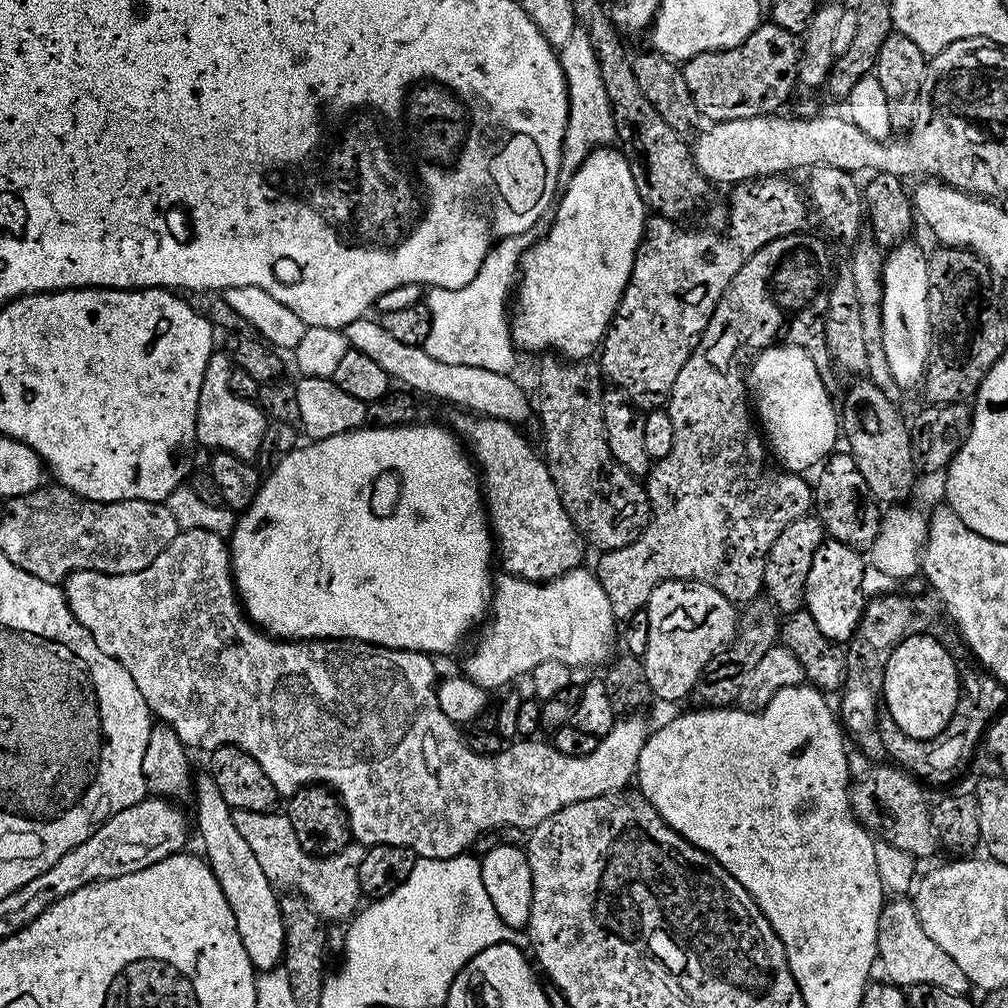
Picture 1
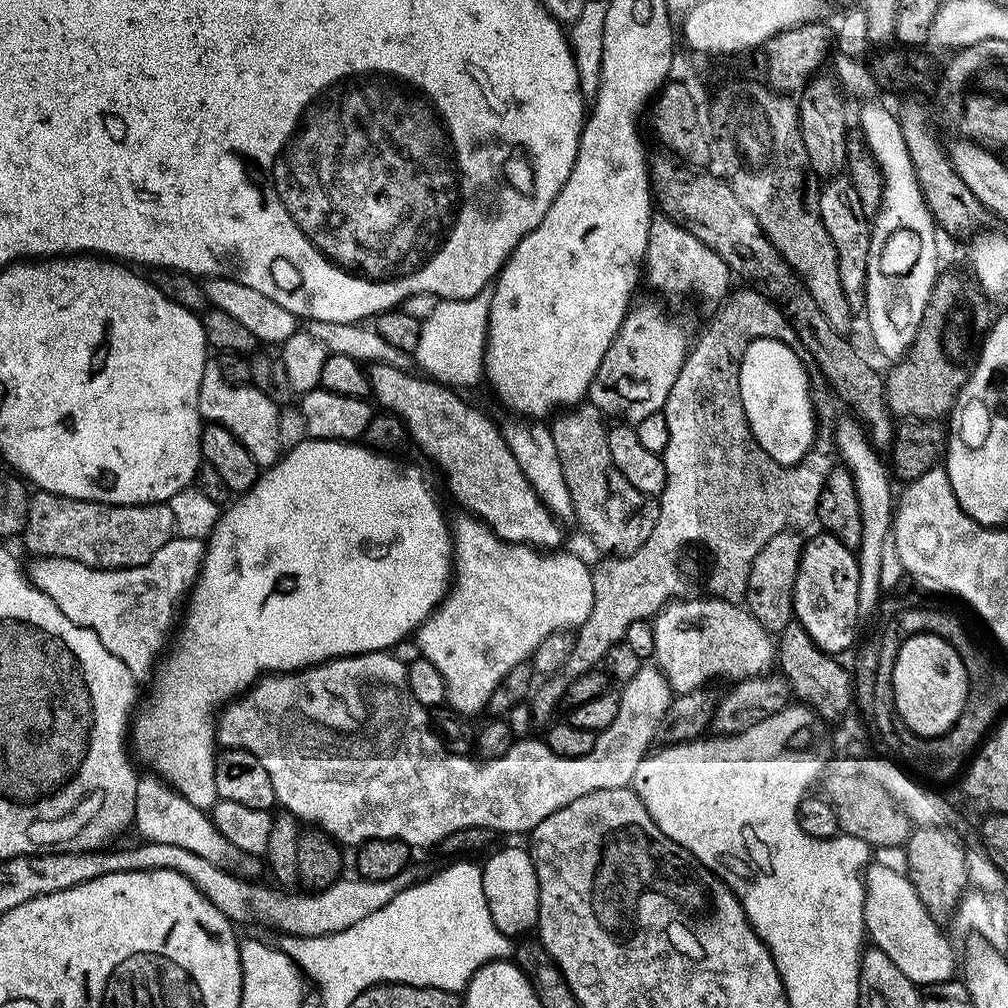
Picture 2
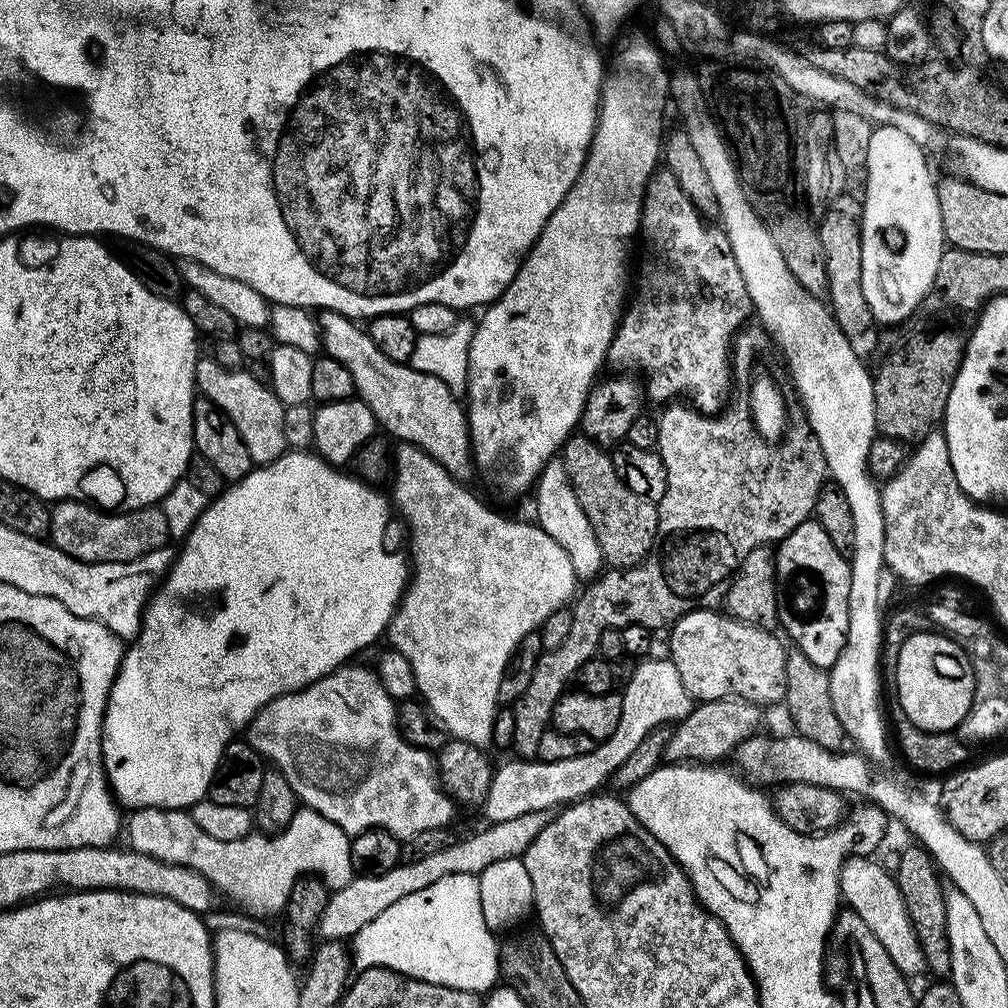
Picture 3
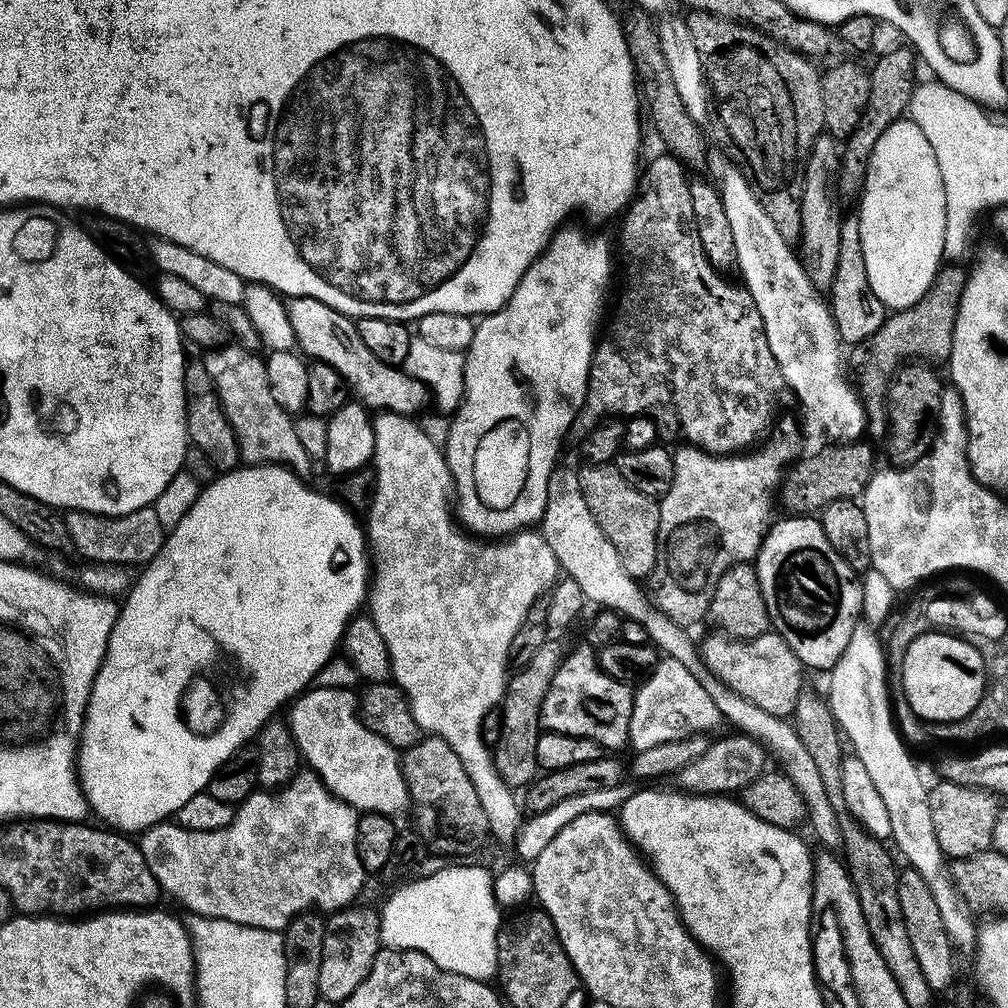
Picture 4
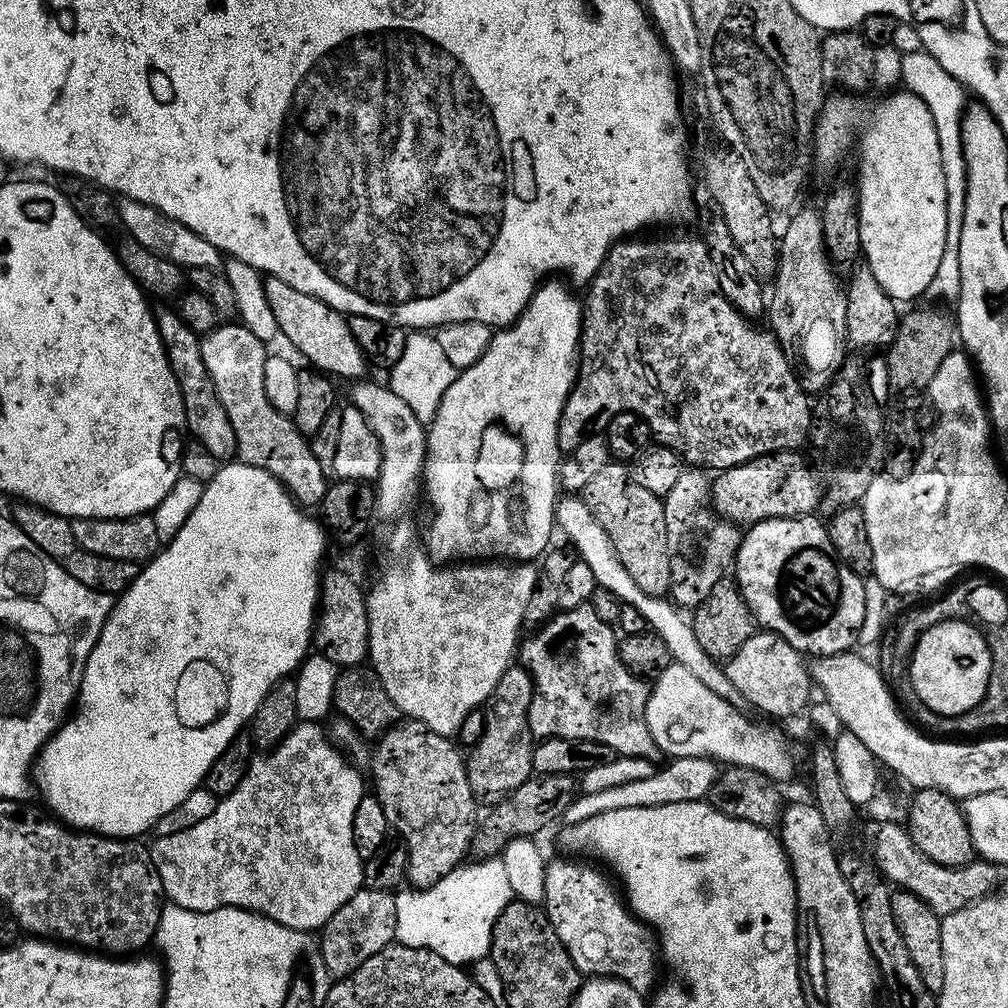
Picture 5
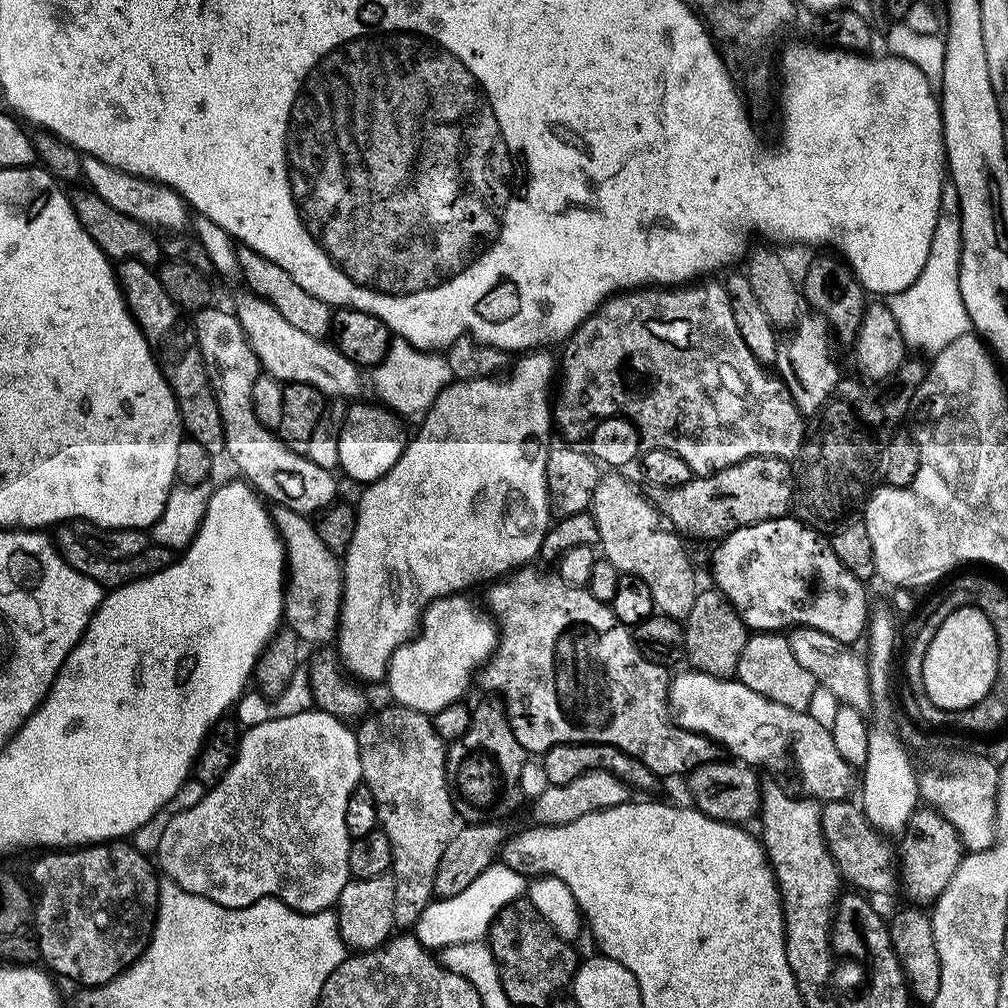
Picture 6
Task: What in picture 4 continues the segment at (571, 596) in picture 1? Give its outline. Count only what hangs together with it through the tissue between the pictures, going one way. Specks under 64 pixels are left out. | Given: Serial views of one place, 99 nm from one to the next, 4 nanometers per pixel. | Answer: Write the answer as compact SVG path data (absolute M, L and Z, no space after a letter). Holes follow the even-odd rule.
M380 410L372 416L372 429L374 430L374 450L371 463L376 474L376 492L372 496L372 504L366 513L366 539L370 545L370 556L374 561L374 571L370 576L370 591L366 601L370 615L378 634L382 634L382 642L386 642L386 650L390 654L392 667L391 679L395 685L404 692L409 708L413 712L418 726L425 733L442 738L458 754L462 761L462 770L466 770L470 782L474 782L474 790L478 794L478 802L482 802L482 810L486 810L488 831L493 837L500 840L511 841L522 823L520 804L516 801L517 793L509 788L508 783L502 779L496 769L494 752L483 741L483 719L489 711L495 709L503 701L506 687L506 673L509 671L507 651L514 634L523 626L527 612L540 596L545 595L558 579L558 565L554 558L554 550L544 540L543 535L536 530L525 530L515 533L511 538L477 538L473 533L465 530L458 523L454 515L454 485L448 459L444 457L444 449L439 443L435 444L422 429L416 425L417 421L410 416L403 416L397 412Z

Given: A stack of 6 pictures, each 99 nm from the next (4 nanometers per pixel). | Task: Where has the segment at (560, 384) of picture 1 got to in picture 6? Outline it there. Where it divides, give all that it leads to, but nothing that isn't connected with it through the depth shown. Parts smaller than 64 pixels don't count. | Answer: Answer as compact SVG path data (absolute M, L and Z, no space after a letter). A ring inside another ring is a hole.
M608 474L601 475L598 486L594 490L594 498L592 499L592 507L590 513L594 522L597 524L597 534L599 536L598 548L602 553L604 551L604 556L617 568L617 573L623 574L625 576L637 576L642 578L642 582L646 582L646 586L650 586L650 598L652 599L653 609L661 616L669 616L670 619L683 622L685 618L690 614L690 606L694 606L694 598L698 591L698 585L696 585L696 572L692 569L692 562L688 558L687 552L684 550L685 541L681 539L679 535L669 525L666 523L663 516L660 515L660 511L657 510L656 505L652 503L651 499L647 495L644 496L627 480L624 476L618 476L622 474L612 474L616 476L608 476Z

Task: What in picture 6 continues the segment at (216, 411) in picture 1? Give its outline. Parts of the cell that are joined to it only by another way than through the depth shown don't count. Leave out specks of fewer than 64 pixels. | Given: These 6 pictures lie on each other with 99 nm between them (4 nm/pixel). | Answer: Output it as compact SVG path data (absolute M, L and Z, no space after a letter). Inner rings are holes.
M209 306L195 313L194 327L198 346L202 350L204 363L210 369L212 388L216 391L218 410L222 410L222 426L226 430L224 452L236 463L241 477L256 489L265 501L315 514L328 507L337 499L336 480L329 469L310 462L302 452L290 450L280 441L279 435L269 425L264 424L256 413L254 402L254 382L262 375L260 360L238 318L224 308Z

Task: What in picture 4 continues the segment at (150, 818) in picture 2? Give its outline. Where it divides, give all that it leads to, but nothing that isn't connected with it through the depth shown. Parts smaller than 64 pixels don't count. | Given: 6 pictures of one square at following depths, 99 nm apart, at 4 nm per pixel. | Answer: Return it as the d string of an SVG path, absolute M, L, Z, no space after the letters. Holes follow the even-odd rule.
M304 770L281 789L276 791L257 790L251 793L241 803L237 805L234 818L230 825L214 831L188 831L178 827L174 822L161 821L152 824L139 835L138 843L142 850L143 858L150 867L150 872L158 881L161 891L166 895L178 900L191 915L202 916L208 919L226 920L238 922L240 925L254 926L256 929L268 929L271 932L282 932L298 913L317 910L332 914L346 907L360 892L365 878L368 878L367 871L363 868L356 848L357 824L359 813L348 804L341 802L327 787L321 782L319 776L311 771Z

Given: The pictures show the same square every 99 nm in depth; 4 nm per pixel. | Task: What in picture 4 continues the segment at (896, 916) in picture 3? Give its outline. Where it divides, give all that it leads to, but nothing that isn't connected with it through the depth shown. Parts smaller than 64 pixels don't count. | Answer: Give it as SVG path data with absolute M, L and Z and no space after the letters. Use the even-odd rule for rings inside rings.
M715 678L704 680L704 689L710 694L710 698L714 698L714 702L718 706L721 717L725 721L728 720L733 724L737 733L749 736L751 739L760 743L764 749L774 757L784 775L790 778L790 782L794 782L794 786L798 786L798 792L802 794L804 804L808 808L806 817L807 823L812 823L812 832L821 840L823 847L828 850L836 850L841 847L840 838L840 821L841 817L834 810L834 806L830 806L830 794L826 794L826 786L822 786L822 777L818 775L815 763L810 759L810 753L806 751L806 746L802 746L802 738L798 738L795 728L787 719L775 716L774 714L766 714L766 710L754 706L754 702L746 702L746 698L742 698L740 694L734 694L725 684L720 683Z

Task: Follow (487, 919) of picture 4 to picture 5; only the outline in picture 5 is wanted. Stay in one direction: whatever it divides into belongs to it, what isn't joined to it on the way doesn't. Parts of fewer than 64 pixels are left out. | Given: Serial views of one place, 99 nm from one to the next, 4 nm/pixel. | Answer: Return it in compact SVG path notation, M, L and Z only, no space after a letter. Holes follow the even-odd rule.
M491 857L474 862L460 865L432 887L406 888L395 895L397 943L429 949L448 964L461 966L489 955L494 922L514 897L503 859Z

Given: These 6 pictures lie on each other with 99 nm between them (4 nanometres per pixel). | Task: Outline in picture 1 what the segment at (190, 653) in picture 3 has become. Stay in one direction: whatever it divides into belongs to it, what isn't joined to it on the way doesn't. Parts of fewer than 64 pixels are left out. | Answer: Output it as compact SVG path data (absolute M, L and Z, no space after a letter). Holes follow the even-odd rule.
M423 422L406 424L402 428L365 426L354 432L334 434L334 438L305 443L305 448L297 446L279 457L276 469L269 476L267 473L252 505L239 513L236 528L230 537L232 579L236 581L236 595L248 619L257 628L273 638L297 642L361 640L367 644L429 654L455 650L456 643L467 634L468 628L475 626L476 619L483 612L485 615L489 607L494 591L490 576L488 580L492 556L494 560L494 537L486 515L481 477L461 441L447 427L444 428ZM202 772L202 775L200 775L197 778L197 780L195 777L192 788L194 791L194 796L196 792L196 820L194 816L194 822L195 825L196 822L198 824L198 832L200 834L200 838L202 840L205 852L203 852L203 855L205 856L205 859L208 861L208 864L211 866L212 873L214 873L215 877L218 878L220 889L226 896L226 902L228 902L230 905L231 913L234 914L235 925L238 926L239 936L242 938L243 948L246 950L246 954L250 958L254 968L258 969L259 971L271 971L281 963L282 957L284 955L284 922L282 910L280 909L281 897L278 894L275 894L275 892L277 891L275 890L275 887L270 883L269 879L266 878L266 874L263 873L262 866L259 865L258 858L256 858L254 855L254 850L252 850L250 846L247 845L245 841L243 841L242 834L238 833L238 828L236 825L234 825L234 820L232 816L233 809L230 808L225 798L222 797L222 792L221 790L219 790L217 783L214 782L211 773Z

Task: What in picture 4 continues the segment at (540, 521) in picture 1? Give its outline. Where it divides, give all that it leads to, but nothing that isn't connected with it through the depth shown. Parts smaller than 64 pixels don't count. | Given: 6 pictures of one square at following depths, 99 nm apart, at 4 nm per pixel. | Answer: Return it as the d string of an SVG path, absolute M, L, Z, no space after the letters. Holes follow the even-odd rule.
M294 296L287 301L291 329L296 339L295 347L305 357L334 366L348 386L349 393L369 410L387 410L403 416L415 417L416 411L426 404L424 385L410 378L399 367L376 360L374 354L362 342L356 329L356 320L344 316L338 310L318 302L318 298Z

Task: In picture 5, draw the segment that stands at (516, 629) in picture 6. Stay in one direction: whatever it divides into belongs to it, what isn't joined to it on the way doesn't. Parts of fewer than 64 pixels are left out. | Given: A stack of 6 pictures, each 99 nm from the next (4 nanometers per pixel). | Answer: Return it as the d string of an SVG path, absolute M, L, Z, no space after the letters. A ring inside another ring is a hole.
M592 606L569 608L557 611L535 634L529 635L532 637L525 644L523 641L519 645L519 663L527 672L532 673L533 682L528 728L533 737L540 740L551 736L571 740L593 740L610 746L621 757L635 756L638 759L652 760L658 749L644 717L650 688L620 660L618 636L614 628L613 632L611 626L592 609Z

